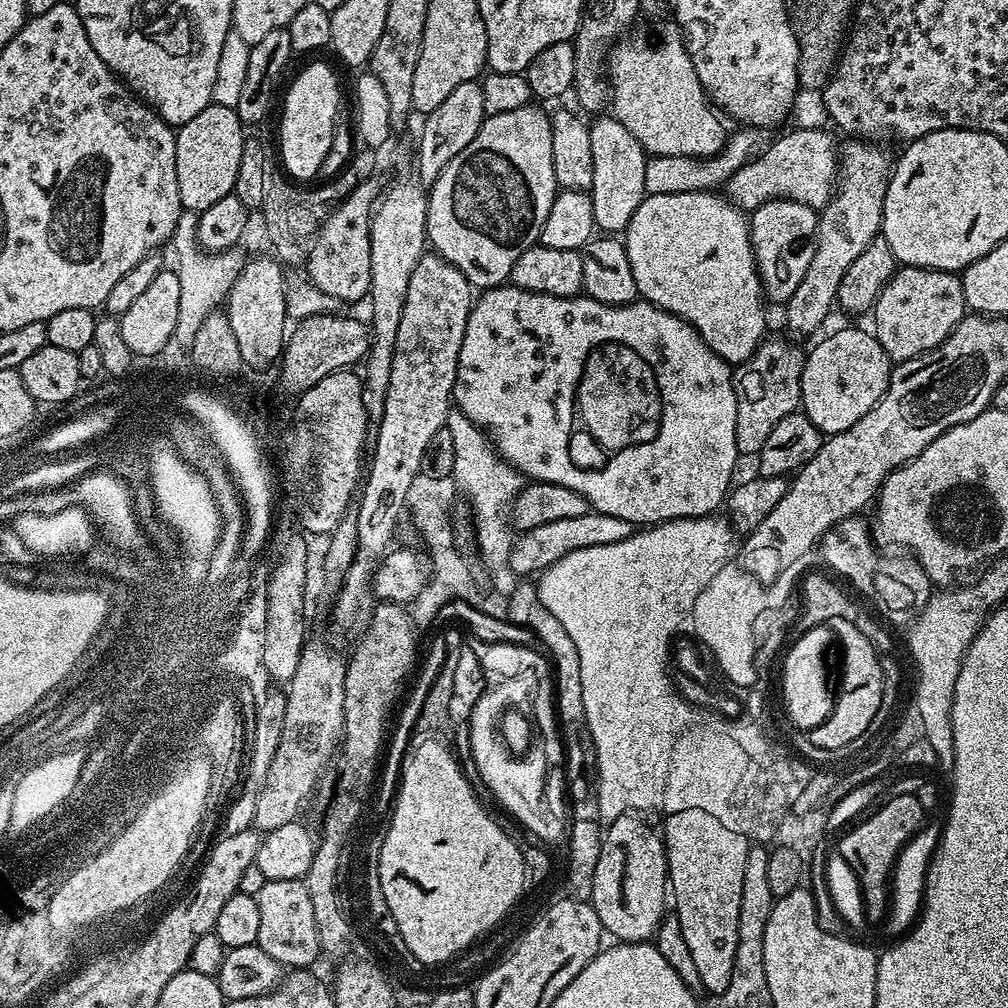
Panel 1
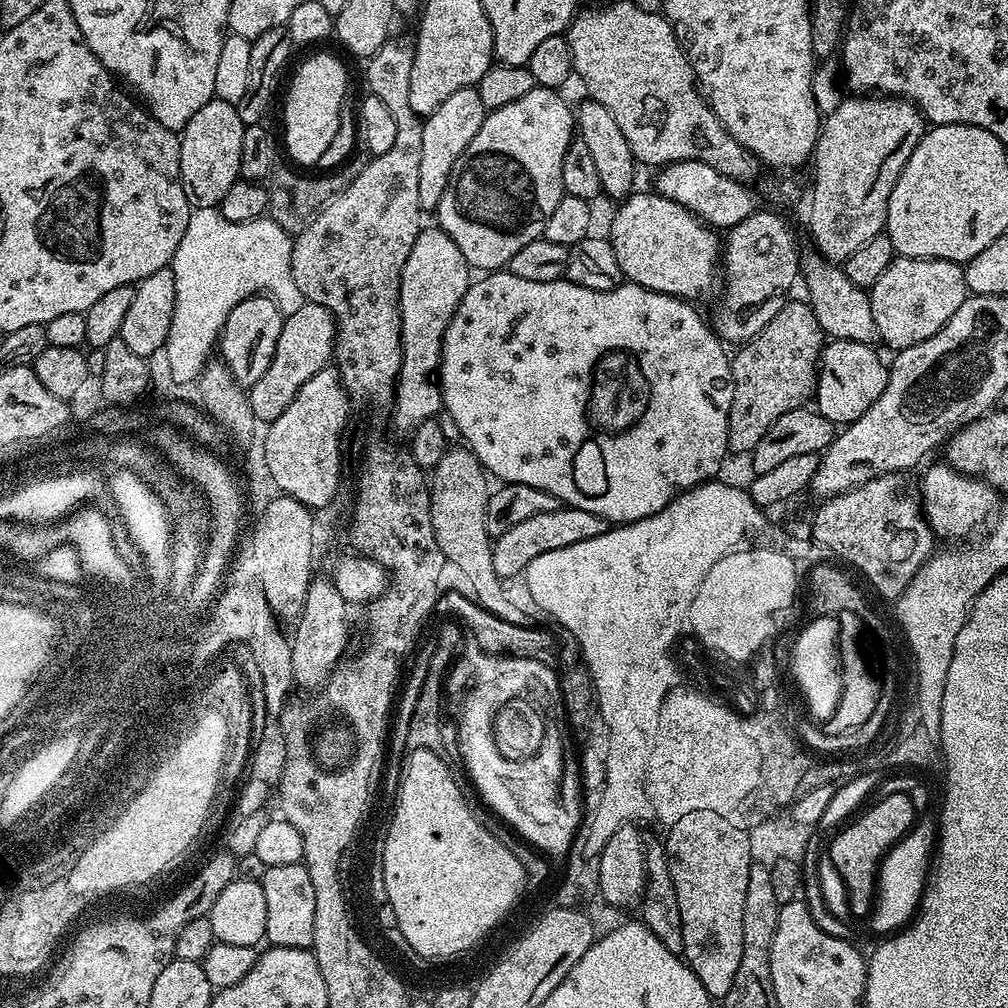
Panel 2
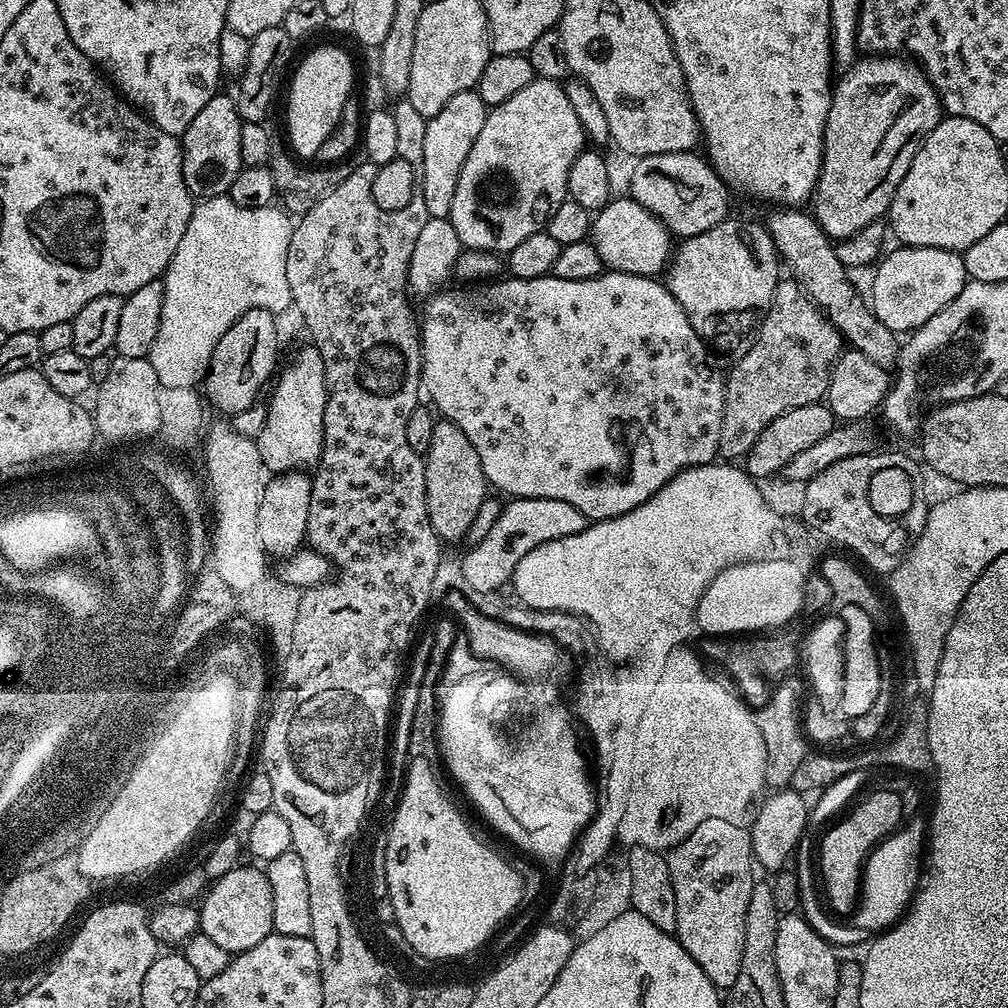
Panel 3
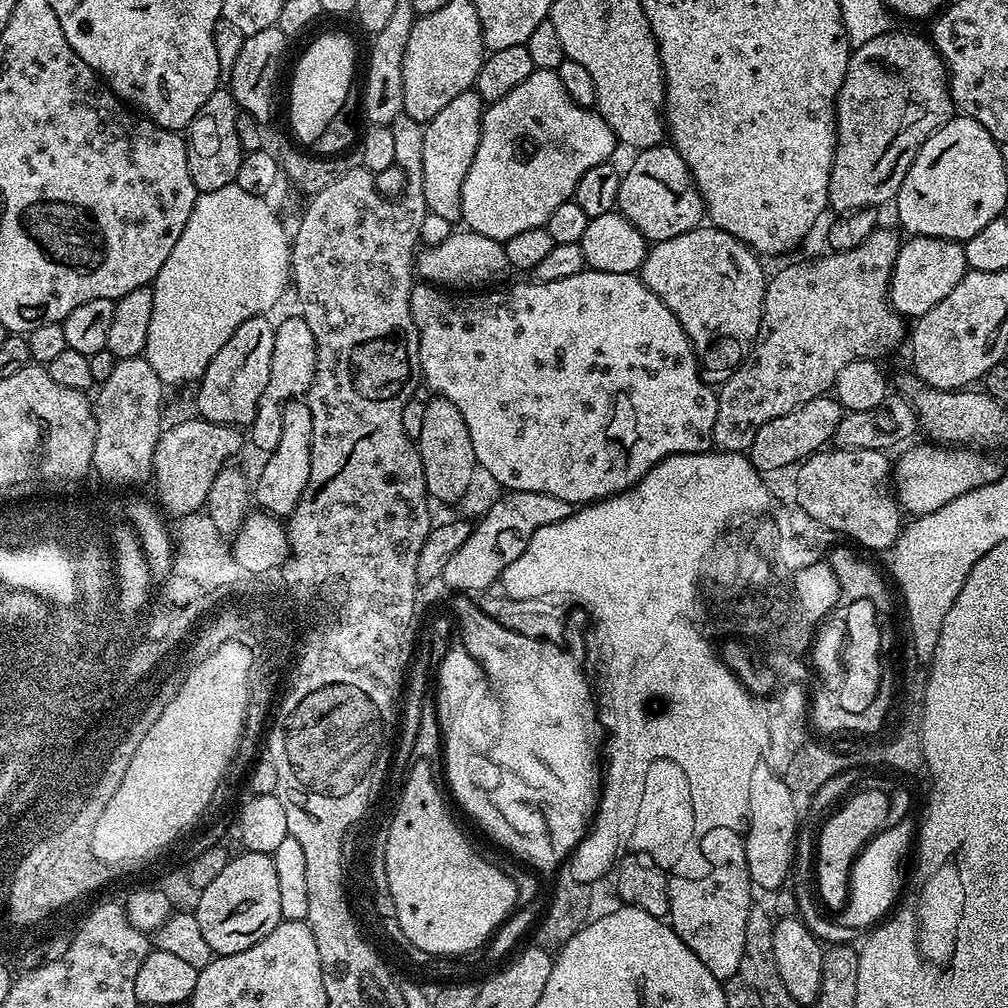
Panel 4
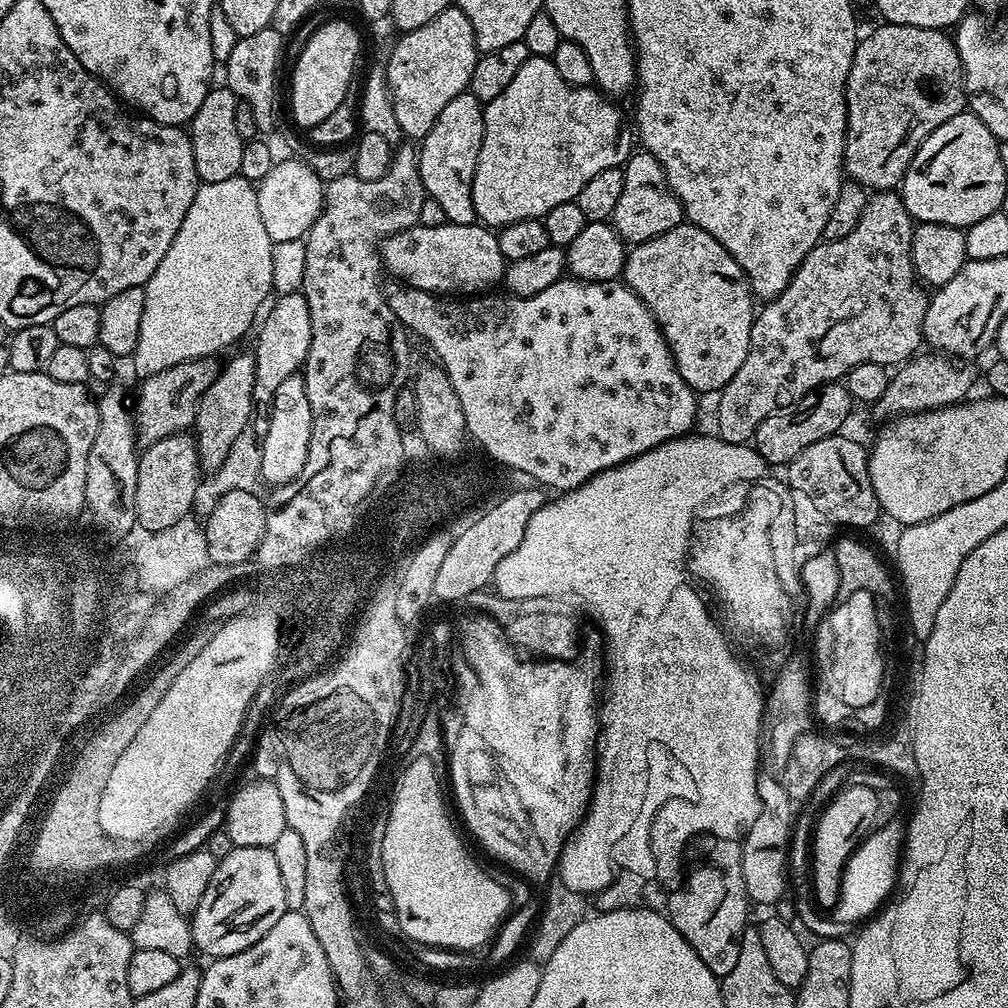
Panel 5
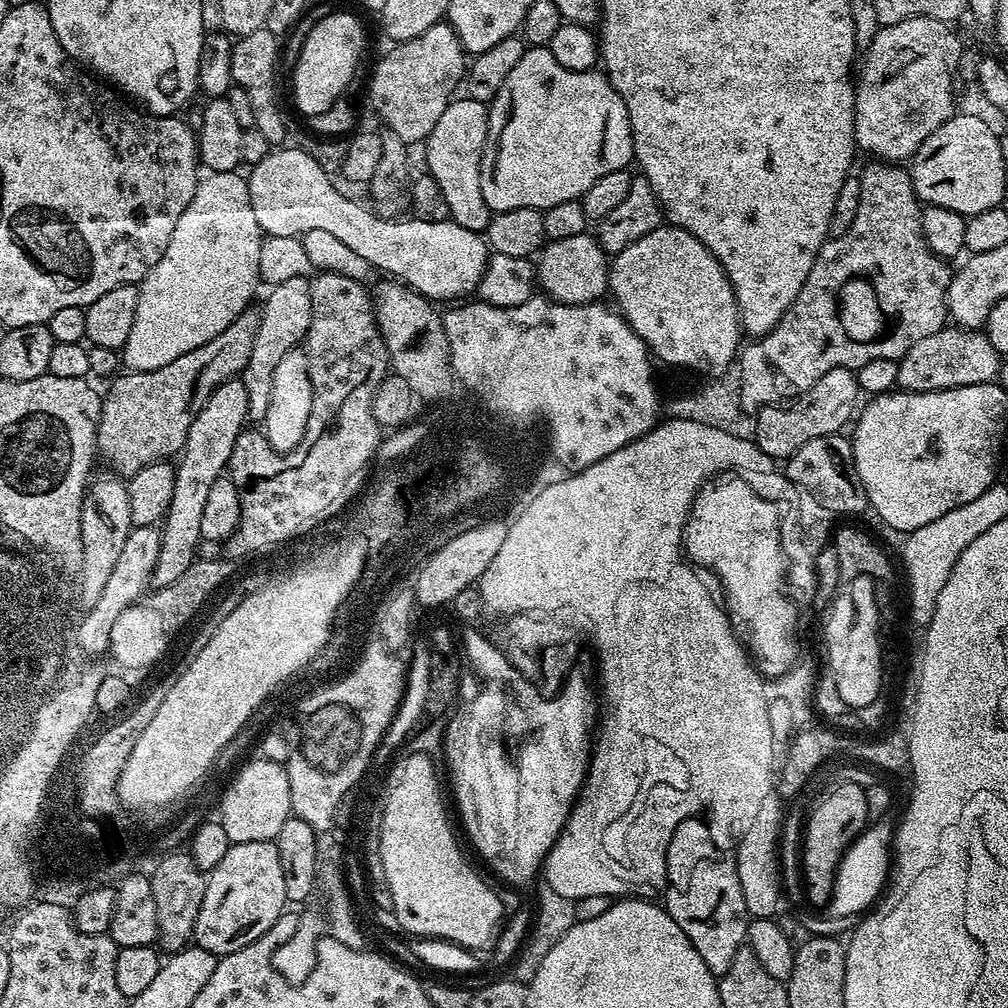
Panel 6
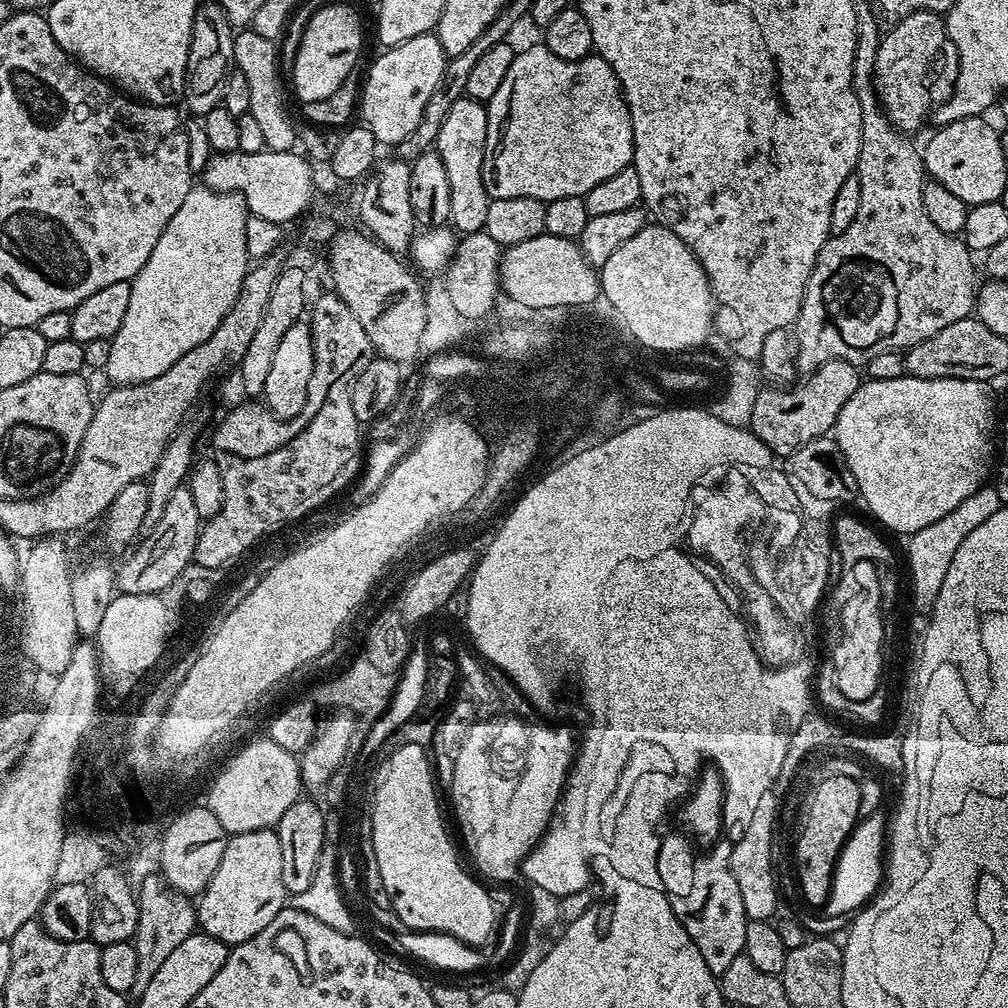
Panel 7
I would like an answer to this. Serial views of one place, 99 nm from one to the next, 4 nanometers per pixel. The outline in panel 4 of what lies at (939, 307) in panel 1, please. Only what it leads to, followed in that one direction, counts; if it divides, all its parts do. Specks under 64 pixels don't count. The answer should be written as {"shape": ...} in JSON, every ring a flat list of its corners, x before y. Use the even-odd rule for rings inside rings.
{"shape":[[908,236,896,255,892,271,892,286,888,289,888,301,893,310,905,318,919,318,926,310,934,310,969,271,961,241,929,236]]}

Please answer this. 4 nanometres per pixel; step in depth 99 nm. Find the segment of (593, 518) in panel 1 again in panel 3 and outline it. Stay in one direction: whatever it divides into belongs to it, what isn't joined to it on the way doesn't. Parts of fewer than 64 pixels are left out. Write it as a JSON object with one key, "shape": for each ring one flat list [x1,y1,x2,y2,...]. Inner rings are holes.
{"shape":[[512,498,507,503,501,507,498,522,490,526,486,538,475,541,460,564,460,572,464,575,468,588,480,591,498,589,498,586,511,581,518,562,522,562,530,550,539,544,554,542,554,538,578,534,579,531,586,530,590,523,582,510,577,510,575,506,570,506,570,502,562,502,558,498]]}

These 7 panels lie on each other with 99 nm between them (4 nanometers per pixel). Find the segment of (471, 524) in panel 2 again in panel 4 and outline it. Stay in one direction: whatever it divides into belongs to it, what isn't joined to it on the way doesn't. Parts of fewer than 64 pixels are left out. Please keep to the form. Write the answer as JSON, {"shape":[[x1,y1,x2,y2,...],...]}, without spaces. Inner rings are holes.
{"shape":[[439,394,431,398,432,401,429,399,425,403,422,414,422,434,418,441,420,461,424,467,429,497,441,505,452,506,466,494,478,465,474,446,470,442,470,430,466,430,466,422,462,418,462,410,458,410,454,402]]}

